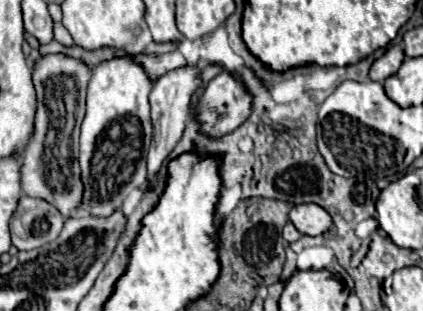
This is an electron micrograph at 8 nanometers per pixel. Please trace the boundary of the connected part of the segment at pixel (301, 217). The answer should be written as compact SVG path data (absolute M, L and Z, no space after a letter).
M296 205L290 211L290 221L302 235L324 235L332 227L330 215L320 205Z

